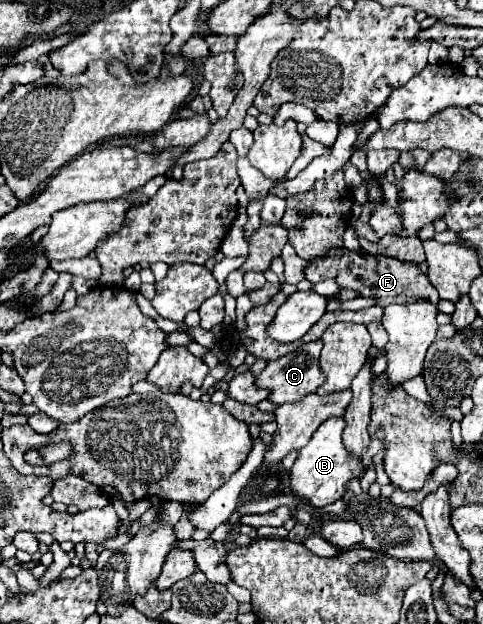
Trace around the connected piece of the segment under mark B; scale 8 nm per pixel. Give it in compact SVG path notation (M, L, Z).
M328 419L318 427L318 431L312 435L310 443L298 451L298 457L290 469L290 487L296 495L310 501L314 507L326 507L328 503L334 503L342 497L344 485L348 479L362 477L364 465L360 457L350 455L344 449L342 443L342 431L344 421L342 419Z

